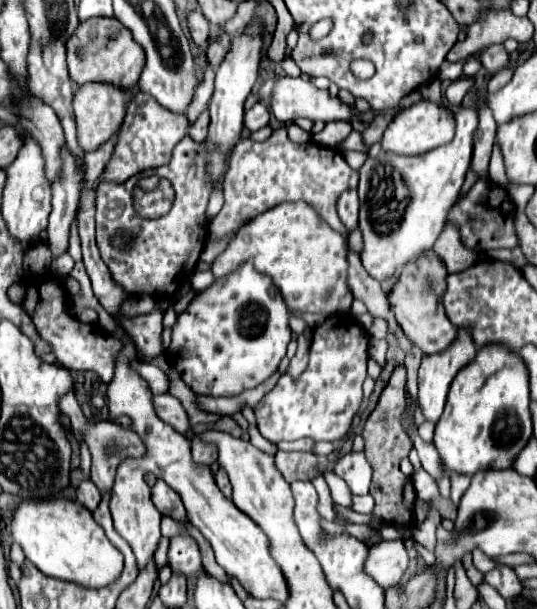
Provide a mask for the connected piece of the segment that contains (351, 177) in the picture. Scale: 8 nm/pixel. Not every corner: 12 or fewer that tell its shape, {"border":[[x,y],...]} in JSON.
{"border":[[284,127],[230,157],[220,239],[284,201],[310,203],[346,235],[336,201],[358,171]]}

